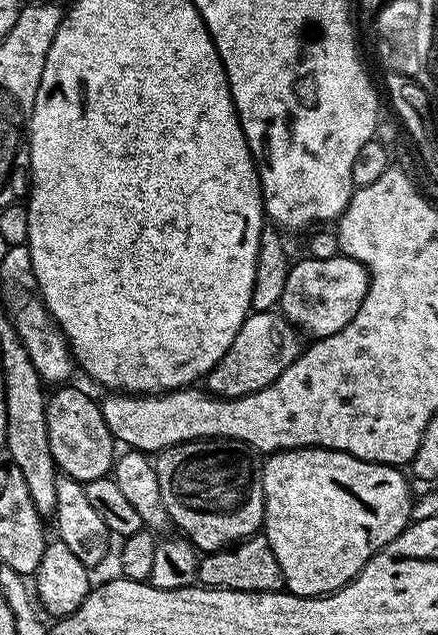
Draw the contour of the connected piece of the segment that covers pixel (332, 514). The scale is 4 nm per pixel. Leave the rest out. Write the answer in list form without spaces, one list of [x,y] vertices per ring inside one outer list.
[[[283,449],[268,454],[264,458],[261,467],[263,495],[265,496],[263,535],[268,539],[271,551],[275,551],[275,559],[281,568],[281,579],[288,592],[300,597],[324,597],[326,593],[334,593],[336,589],[342,589],[347,579],[356,577],[379,550],[387,547],[387,543],[391,543],[402,531],[409,528],[412,522],[412,505],[415,493],[409,490],[410,478],[408,476],[405,478],[401,473],[404,472],[400,468],[392,465],[378,465],[376,461],[364,461],[338,449]]]

